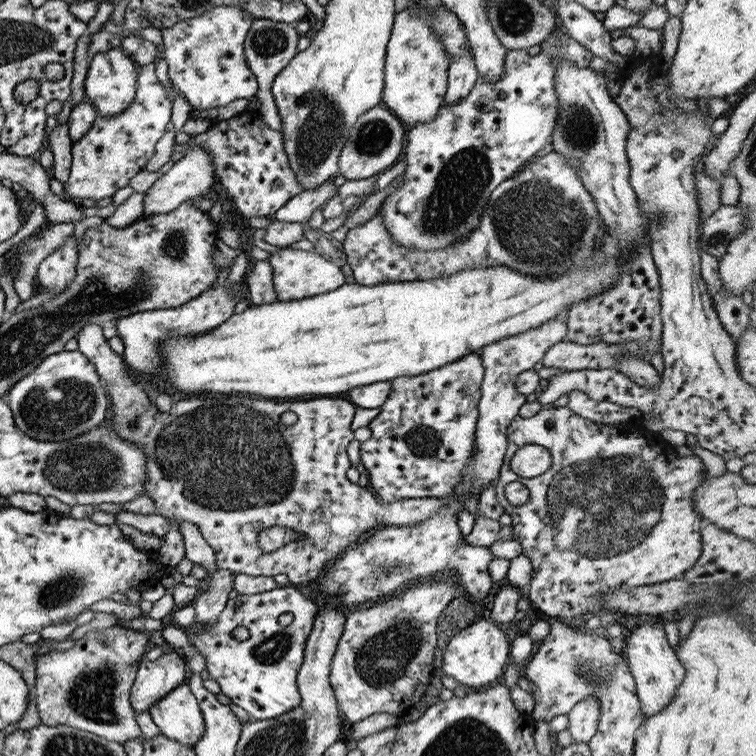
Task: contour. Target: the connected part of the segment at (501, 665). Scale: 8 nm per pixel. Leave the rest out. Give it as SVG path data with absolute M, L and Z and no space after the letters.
M481 619L473 622L465 629L462 629L457 635L451 638L444 652L442 670L448 676L453 676L461 684L464 684L467 690L480 690L490 686L490 682L498 680L506 670L511 658L511 643L508 640L507 632L500 628L494 621Z

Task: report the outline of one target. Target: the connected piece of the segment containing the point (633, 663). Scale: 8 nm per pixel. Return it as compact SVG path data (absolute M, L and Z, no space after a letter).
M646 617L630 631L626 652L623 652L635 680L645 720L670 704L670 701L676 696L678 686L685 677L685 668L675 655L675 649L668 643L664 626L665 622L662 619Z

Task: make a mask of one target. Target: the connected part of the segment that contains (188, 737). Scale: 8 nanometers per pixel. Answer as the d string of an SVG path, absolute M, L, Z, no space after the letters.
M186 682L160 697L148 712L160 735L177 743L194 746L204 736L204 719Z

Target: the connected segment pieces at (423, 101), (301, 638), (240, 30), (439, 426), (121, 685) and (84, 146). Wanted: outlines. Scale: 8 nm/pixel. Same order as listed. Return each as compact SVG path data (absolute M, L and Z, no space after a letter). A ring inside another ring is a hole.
M406 8L398 12L386 46L383 101L386 109L410 128L434 120L445 102L451 62L438 34L429 24L430 14L424 8Z
M297 586L277 587L266 593L252 595L239 594L234 600L228 600L225 609L218 617L214 628L205 632L195 632L190 627L185 628L189 642L198 648L200 654L206 659L206 666L212 679L218 682L222 693L234 704L241 706L249 712L251 720L270 720L290 712L302 702L297 685L297 674L303 663L305 642L312 632L313 622L319 607L302 594ZM290 612L294 619L286 627L278 624L278 616ZM238 626L244 626L249 632L248 639L240 641L232 636L232 631Z
M218 6L200 16L194 16L174 26L163 28L162 44L164 58L169 68L169 80L173 88L177 88L179 93L192 105L193 110L218 109L237 98L250 99L257 94L259 89L257 78L250 70L246 56L244 56L244 40L254 20L255 18L252 18L246 10L238 6Z
M478 353L460 357L440 368L416 376L399 376L390 381L390 392L380 413L367 425L371 437L361 442L361 462L369 475L369 487L378 498L391 503L410 498L446 499L462 481L462 471L476 451L476 427L479 417L478 400L484 365Z
M116 624L106 629L87 632L69 650L54 650L41 654L35 662L36 708L41 724L48 727L64 724L64 726L92 732L100 738L116 741L120 744L132 739L145 740L135 719L135 710L130 702L130 691L139 664L144 660L144 654L150 648L152 648L152 644L144 631Z
M156 63L141 67L134 102L129 108L118 116L96 121L80 140L71 145L71 173L64 184L66 194L87 203L110 198L145 168L154 154L156 142L166 134L166 126L172 120L173 104L158 80Z

